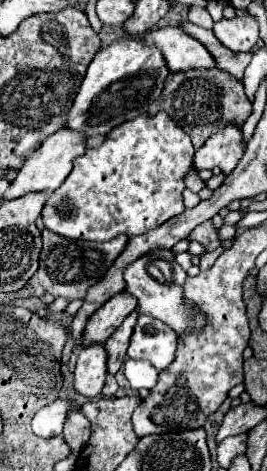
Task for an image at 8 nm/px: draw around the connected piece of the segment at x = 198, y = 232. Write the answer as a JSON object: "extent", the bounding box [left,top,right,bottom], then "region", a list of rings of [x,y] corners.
{"extent":[187,220,219,252],"region":[[[207,220],[207,222],[203,222],[203,224],[199,224],[195,230],[191,230],[191,234],[187,236],[187,240],[191,242],[191,240],[197,240],[197,242],[201,242],[203,246],[205,246],[205,250],[209,252],[209,250],[215,250],[215,248],[219,248],[219,238],[217,238],[217,228],[213,226],[213,222],[211,220]]]}

